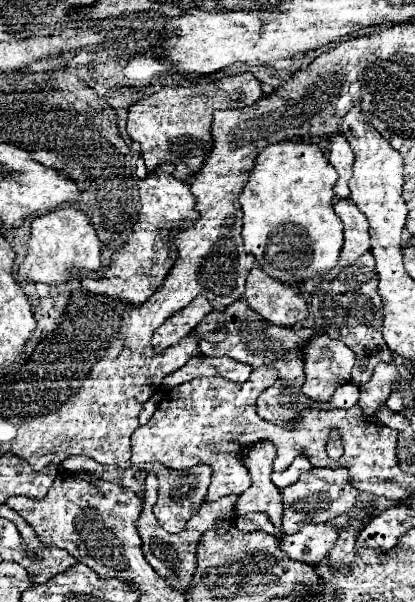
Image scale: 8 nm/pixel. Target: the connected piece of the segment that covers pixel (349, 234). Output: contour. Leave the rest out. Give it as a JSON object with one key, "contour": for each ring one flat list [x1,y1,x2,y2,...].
{"contour":[[348,198,334,200,334,210,340,216,340,220,344,222,344,246,340,250,340,260,338,260,336,268,332,272,324,274,326,278,334,278,344,266,348,266,350,262,354,262,364,252,370,250,366,216,354,204,350,204]]}

